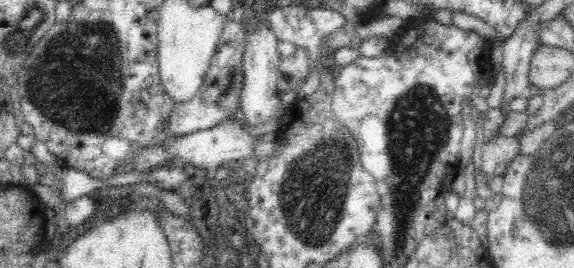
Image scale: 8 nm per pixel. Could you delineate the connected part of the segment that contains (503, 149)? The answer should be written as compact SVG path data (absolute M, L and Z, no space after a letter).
M496 136L482 148L481 171L489 175L504 175L511 161L520 155L520 139L517 136Z

